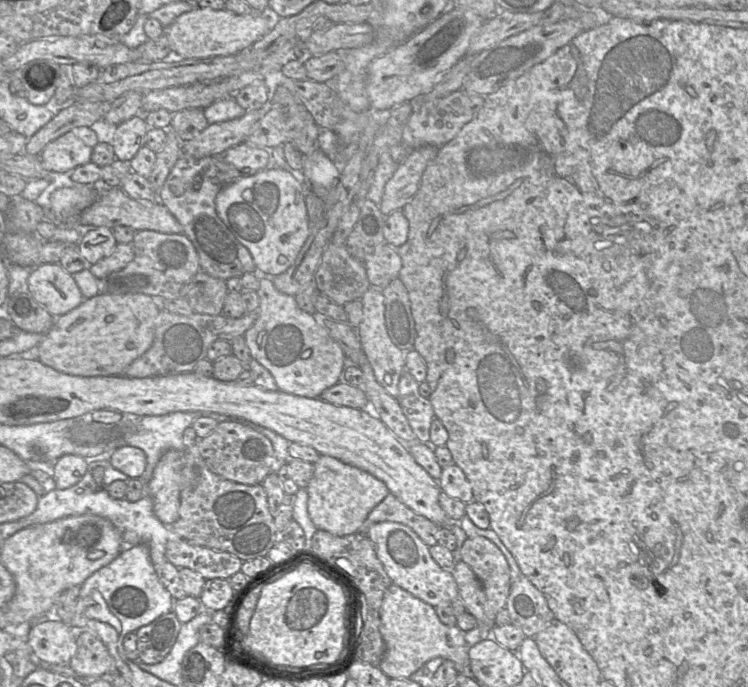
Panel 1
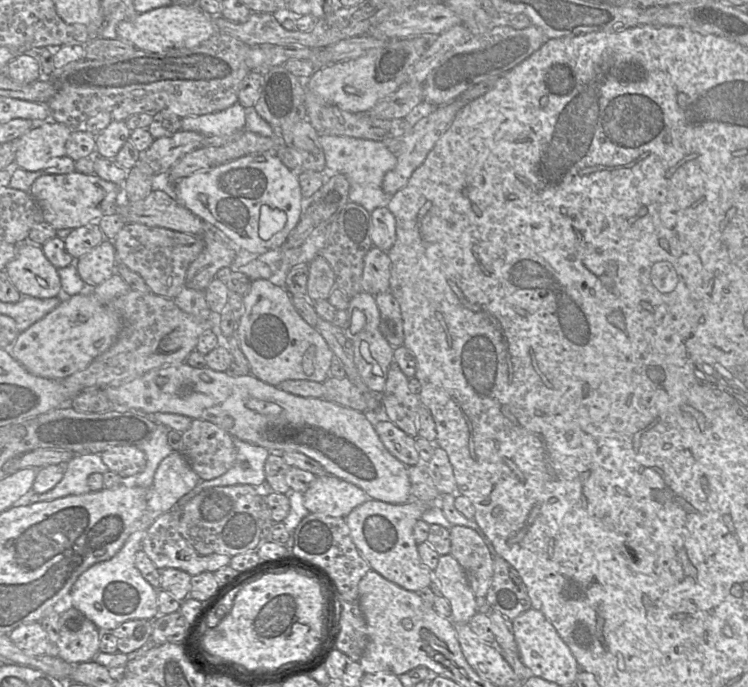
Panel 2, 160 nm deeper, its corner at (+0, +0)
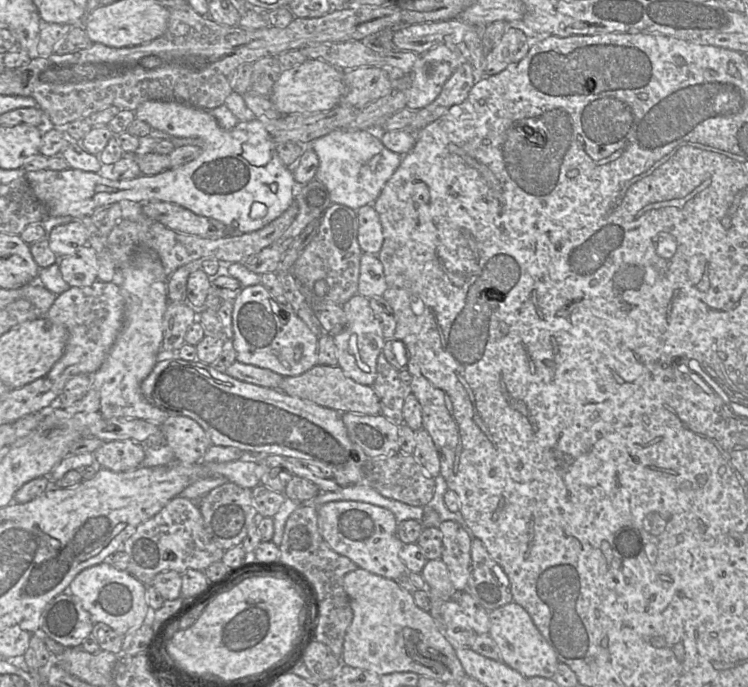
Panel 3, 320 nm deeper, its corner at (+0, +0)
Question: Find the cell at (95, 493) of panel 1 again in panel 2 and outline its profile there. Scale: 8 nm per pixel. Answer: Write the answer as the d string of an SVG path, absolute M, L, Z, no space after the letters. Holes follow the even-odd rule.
M88 453L75 455L64 465L64 476L50 491L37 494L30 491L23 495L14 506L30 505L37 502L52 501L68 495L88 493L87 480L93 473L104 474L109 471L100 454Z

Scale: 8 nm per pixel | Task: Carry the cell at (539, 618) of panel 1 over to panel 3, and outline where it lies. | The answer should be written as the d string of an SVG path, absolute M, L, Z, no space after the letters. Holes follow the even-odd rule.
M472 537L471 560L471 574L464 592L468 592L488 611L511 603L513 597L507 574L476 537Z

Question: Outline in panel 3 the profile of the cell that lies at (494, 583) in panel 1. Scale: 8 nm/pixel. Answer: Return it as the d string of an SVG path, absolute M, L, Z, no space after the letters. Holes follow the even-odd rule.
M452 520L441 521L438 528L442 533L443 542L441 560L447 566L456 591L464 592L472 568L471 532Z

